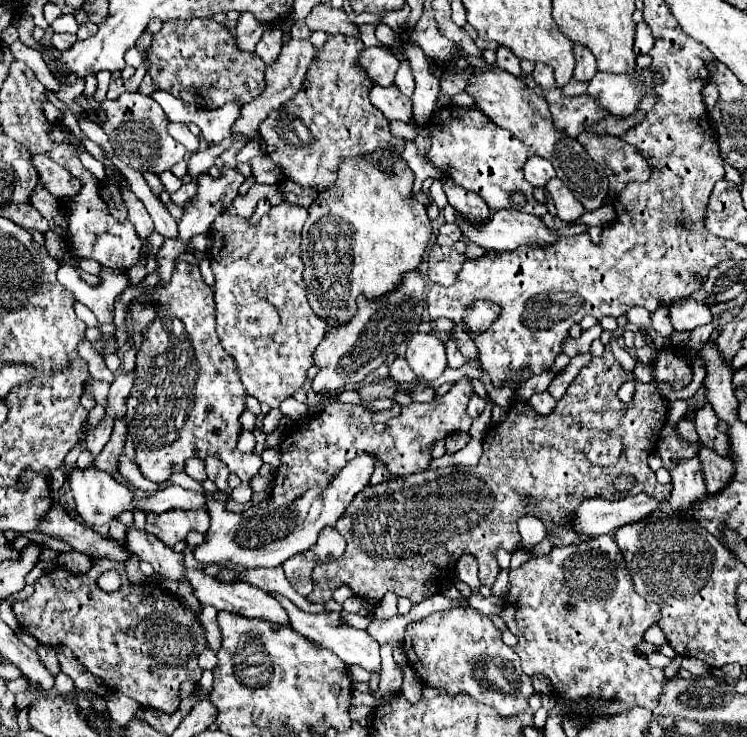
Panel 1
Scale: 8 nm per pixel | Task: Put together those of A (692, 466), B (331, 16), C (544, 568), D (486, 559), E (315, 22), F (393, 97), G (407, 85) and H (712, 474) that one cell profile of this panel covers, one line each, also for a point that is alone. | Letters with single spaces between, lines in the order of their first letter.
A
B E
C
D
F
G
H

